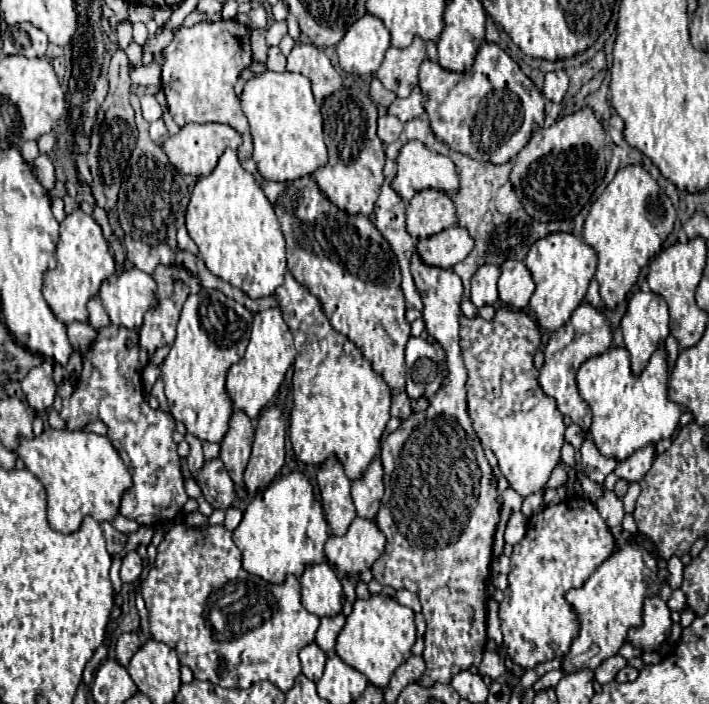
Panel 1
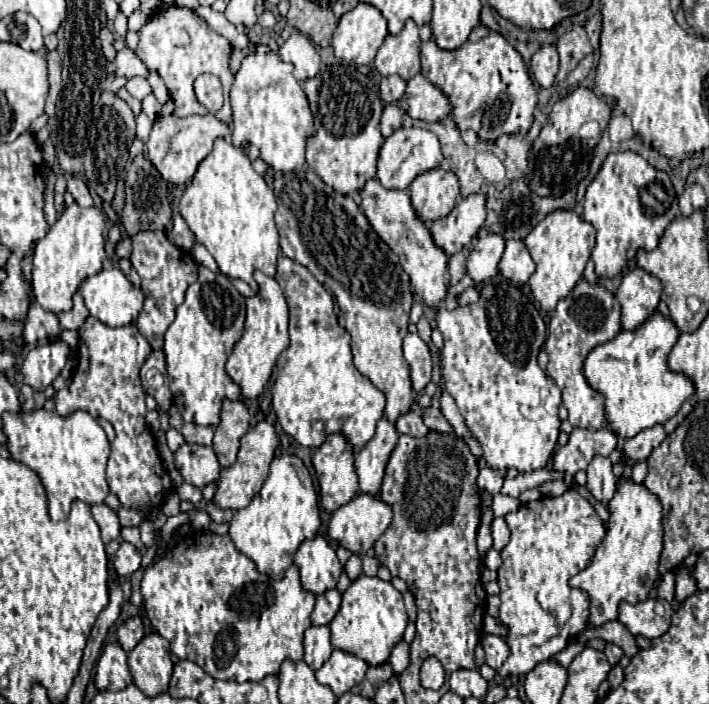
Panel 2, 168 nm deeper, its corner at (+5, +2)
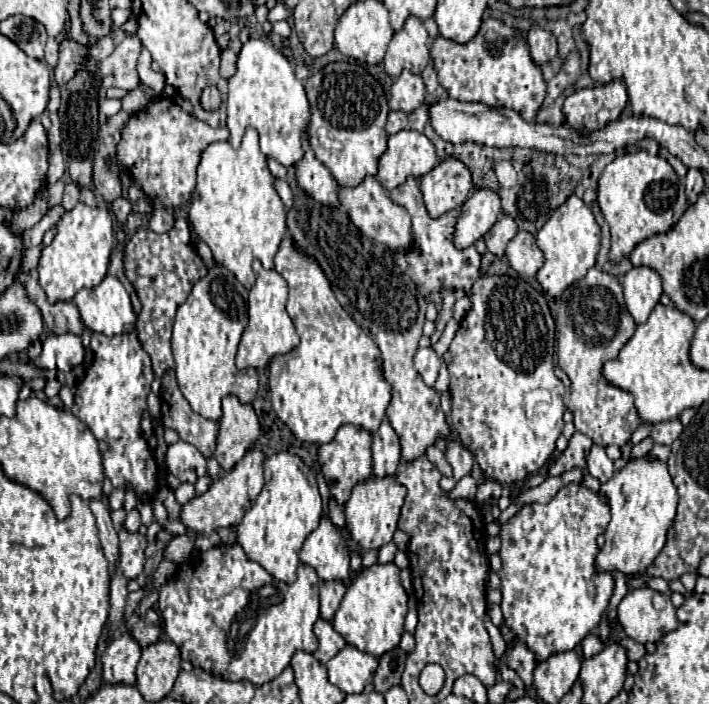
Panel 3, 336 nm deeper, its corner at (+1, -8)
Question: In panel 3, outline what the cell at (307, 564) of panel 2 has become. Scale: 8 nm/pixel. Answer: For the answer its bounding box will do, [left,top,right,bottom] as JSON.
[300,518,350,580]

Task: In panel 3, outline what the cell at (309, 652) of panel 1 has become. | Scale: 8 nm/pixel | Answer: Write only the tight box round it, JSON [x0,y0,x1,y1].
[314,618,346,664]

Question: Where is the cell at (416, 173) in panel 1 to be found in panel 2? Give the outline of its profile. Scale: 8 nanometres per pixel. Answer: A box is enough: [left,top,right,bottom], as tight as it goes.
[376,128,442,190]

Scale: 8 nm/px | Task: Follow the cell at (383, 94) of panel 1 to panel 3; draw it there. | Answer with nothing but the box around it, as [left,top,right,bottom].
[388,70,426,112]

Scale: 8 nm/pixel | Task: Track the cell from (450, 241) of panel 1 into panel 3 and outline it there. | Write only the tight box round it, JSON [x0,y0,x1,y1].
[454,188,502,248]

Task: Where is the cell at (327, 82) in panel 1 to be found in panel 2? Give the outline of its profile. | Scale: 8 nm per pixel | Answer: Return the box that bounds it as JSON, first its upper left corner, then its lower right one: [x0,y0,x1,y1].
[278,32,322,84]

